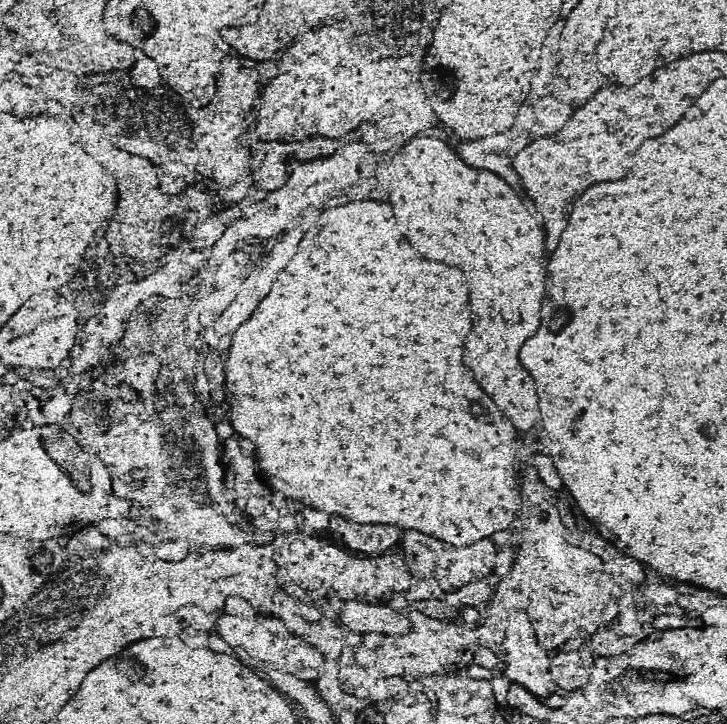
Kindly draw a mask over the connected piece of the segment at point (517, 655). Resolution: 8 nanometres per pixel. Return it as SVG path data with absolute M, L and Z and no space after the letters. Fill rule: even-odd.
M511 610L505 618L505 640L503 640L503 648L507 654L507 668L505 674L511 682L531 690L537 696L545 696L551 690L551 682L549 682L549 656L545 652L545 648L537 642L531 620L523 614L523 612L515 612Z

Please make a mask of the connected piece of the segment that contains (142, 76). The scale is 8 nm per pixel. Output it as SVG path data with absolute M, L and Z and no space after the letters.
M139 56L133 70L131 70L131 78L135 86L143 86L143 88L153 88L161 82L161 74L159 74L159 66L153 58L149 56Z

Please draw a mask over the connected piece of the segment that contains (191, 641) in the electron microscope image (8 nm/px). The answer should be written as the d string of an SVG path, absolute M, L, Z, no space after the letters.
M185 628L183 634L181 634L181 640L183 640L183 644L187 648L203 648L203 646L207 646L207 638L201 632L193 630L193 628Z

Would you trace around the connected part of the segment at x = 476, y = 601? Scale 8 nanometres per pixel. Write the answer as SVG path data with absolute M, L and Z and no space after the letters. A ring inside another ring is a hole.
M467 584L457 592L457 598L461 604L475 608L487 598L487 588L483 584Z

